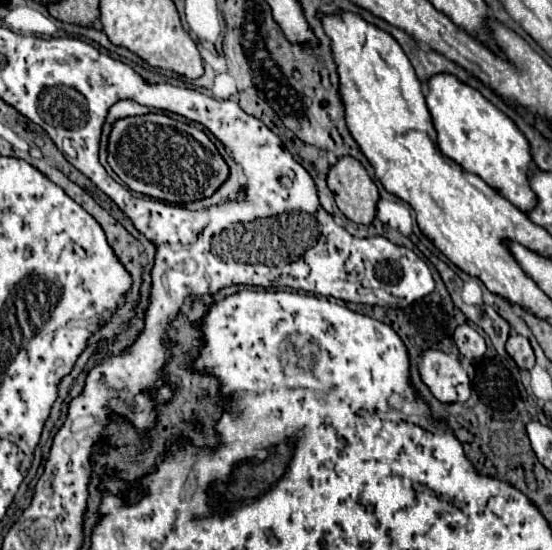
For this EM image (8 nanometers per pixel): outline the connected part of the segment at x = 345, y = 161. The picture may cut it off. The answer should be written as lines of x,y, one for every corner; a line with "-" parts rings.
349,155
339,157
329,169
327,185
335,193
337,207
345,217
361,225
369,225
373,221
379,193
361,161

